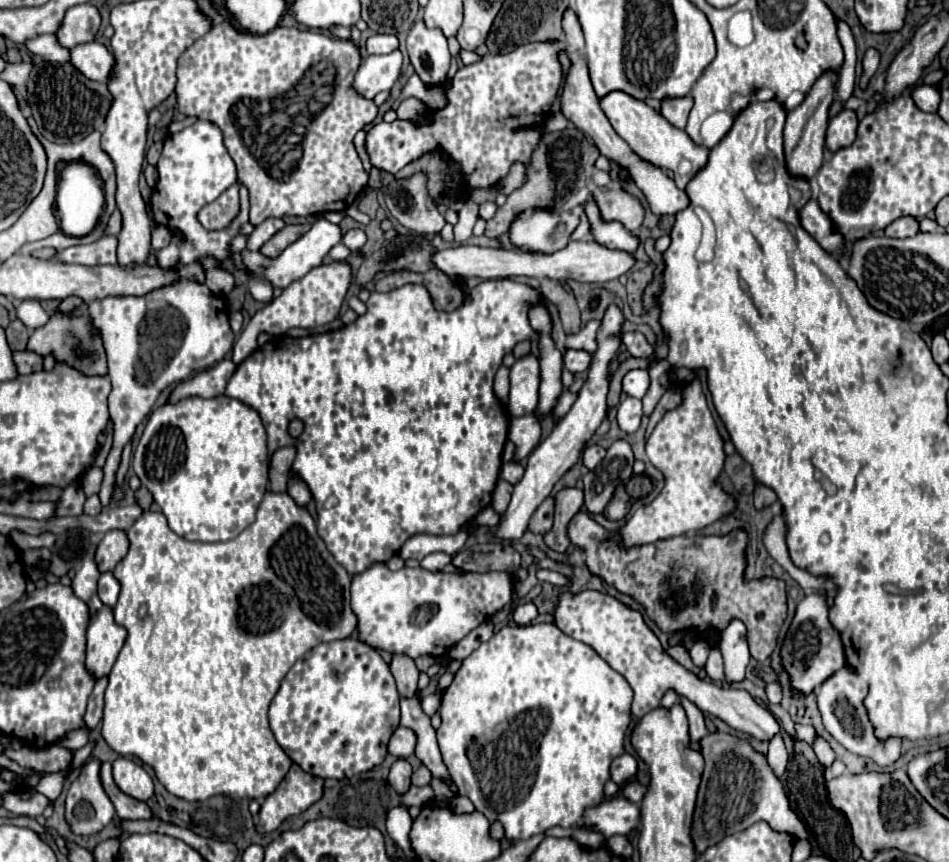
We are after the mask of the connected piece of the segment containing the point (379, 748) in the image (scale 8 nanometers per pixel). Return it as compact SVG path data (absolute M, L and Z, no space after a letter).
M348 637L342 641L320 643L300 657L282 679L278 693L270 703L268 717L278 745L298 767L320 779L342 779L368 771L384 761L388 739L398 727L398 699L400 695L388 663L376 649Z

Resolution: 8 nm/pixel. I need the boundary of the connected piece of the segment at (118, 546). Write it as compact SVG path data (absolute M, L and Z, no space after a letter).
M108 531L102 535L100 545L96 547L96 565L100 573L108 573L116 567L116 563L128 553L128 537L124 531Z

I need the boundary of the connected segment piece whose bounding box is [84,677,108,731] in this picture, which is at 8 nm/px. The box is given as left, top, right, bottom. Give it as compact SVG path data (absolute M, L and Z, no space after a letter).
M106 677L98 679L96 685L94 685L94 691L92 691L90 699L88 699L88 707L86 707L86 715L84 715L84 727L88 731L92 731L102 719L102 705L104 705L104 689L106 689L106 685L108 685Z

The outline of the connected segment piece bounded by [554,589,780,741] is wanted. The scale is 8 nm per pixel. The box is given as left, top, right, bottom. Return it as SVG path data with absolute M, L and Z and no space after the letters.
M564 591L558 597L556 609L554 609L554 625L570 635L572 639L578 639L586 645L590 645L614 671L618 671L634 689L634 701L632 701L632 715L642 717L648 711L656 709L660 705L662 695L668 689L674 689L678 695L688 697L692 703L696 703L704 713L712 713L726 721L730 727L768 741L772 735L780 731L778 721L774 715L756 705L756 701L750 697L748 691L742 689L722 689L712 681L702 681L694 673L686 671L680 663L676 663L660 645L658 637L650 631L640 611L630 609L622 601L618 601L612 595L600 593L600 591Z

